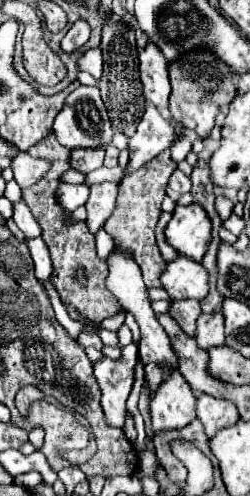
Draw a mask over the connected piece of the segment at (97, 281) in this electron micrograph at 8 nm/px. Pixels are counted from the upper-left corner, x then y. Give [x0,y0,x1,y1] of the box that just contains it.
[22,133,120,321]

